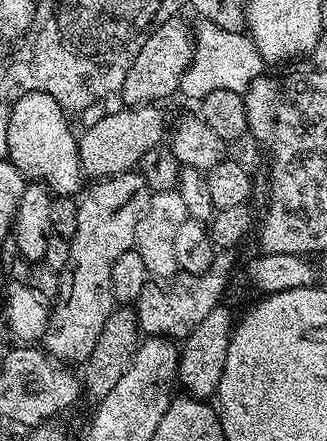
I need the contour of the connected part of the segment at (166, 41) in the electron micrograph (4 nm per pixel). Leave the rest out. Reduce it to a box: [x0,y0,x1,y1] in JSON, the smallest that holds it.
[121,18,193,105]

